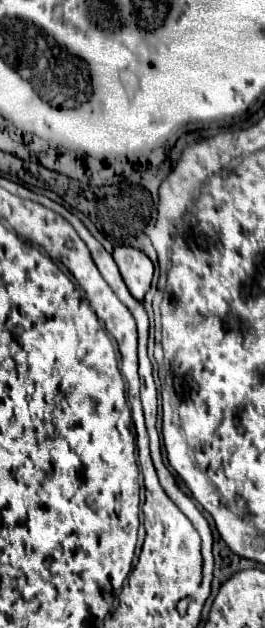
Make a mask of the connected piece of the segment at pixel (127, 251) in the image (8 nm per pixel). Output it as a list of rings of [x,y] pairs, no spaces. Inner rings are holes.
[[[118,246],[114,248],[114,260],[120,268],[120,274],[136,300],[144,300],[144,294],[150,290],[152,282],[152,260],[138,248],[132,246]]]

